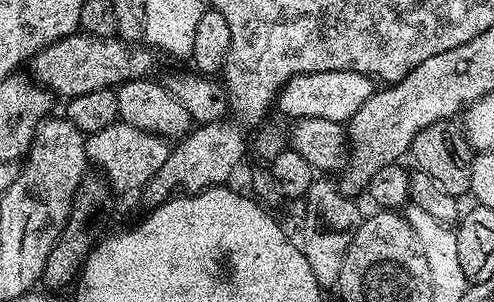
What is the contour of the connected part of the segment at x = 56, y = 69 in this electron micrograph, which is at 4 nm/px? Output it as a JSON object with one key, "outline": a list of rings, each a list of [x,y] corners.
{"outline":[[[74,34],[47,46],[31,61],[32,73],[37,82],[58,97],[72,98],[91,94],[91,90],[116,89],[129,80],[148,77],[149,52],[145,46],[130,46],[118,38]]]}

